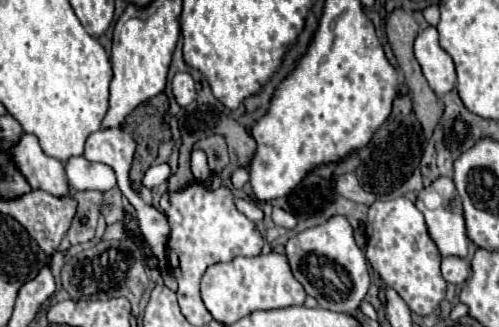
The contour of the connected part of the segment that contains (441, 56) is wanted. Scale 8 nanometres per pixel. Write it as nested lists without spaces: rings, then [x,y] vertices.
[[[436,27],[424,29],[414,41],[414,55],[422,67],[424,77],[436,95],[444,95],[456,85],[456,71],[452,57],[440,47]]]

